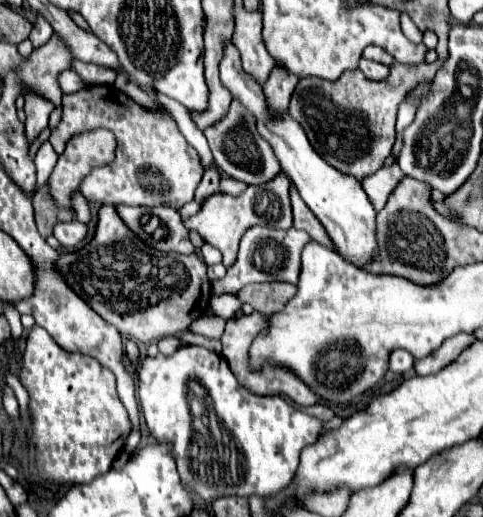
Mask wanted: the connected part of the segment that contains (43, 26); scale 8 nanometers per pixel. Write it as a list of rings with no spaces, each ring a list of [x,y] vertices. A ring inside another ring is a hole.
[[[37,16],[35,28],[33,28],[31,36],[29,36],[29,40],[33,42],[33,48],[39,48],[39,46],[43,46],[43,44],[45,44],[45,42],[51,38],[51,34],[53,34],[53,28],[51,28],[47,22],[43,22],[43,20]]]

